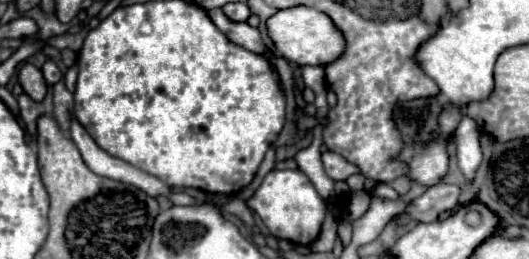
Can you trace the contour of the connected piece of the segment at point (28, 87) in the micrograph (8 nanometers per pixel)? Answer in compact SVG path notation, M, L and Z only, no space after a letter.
M24 63L20 73L18 73L18 83L22 85L24 93L30 95L34 101L42 101L46 91L48 91L48 85L44 81L44 75L38 67L34 67L32 63Z

